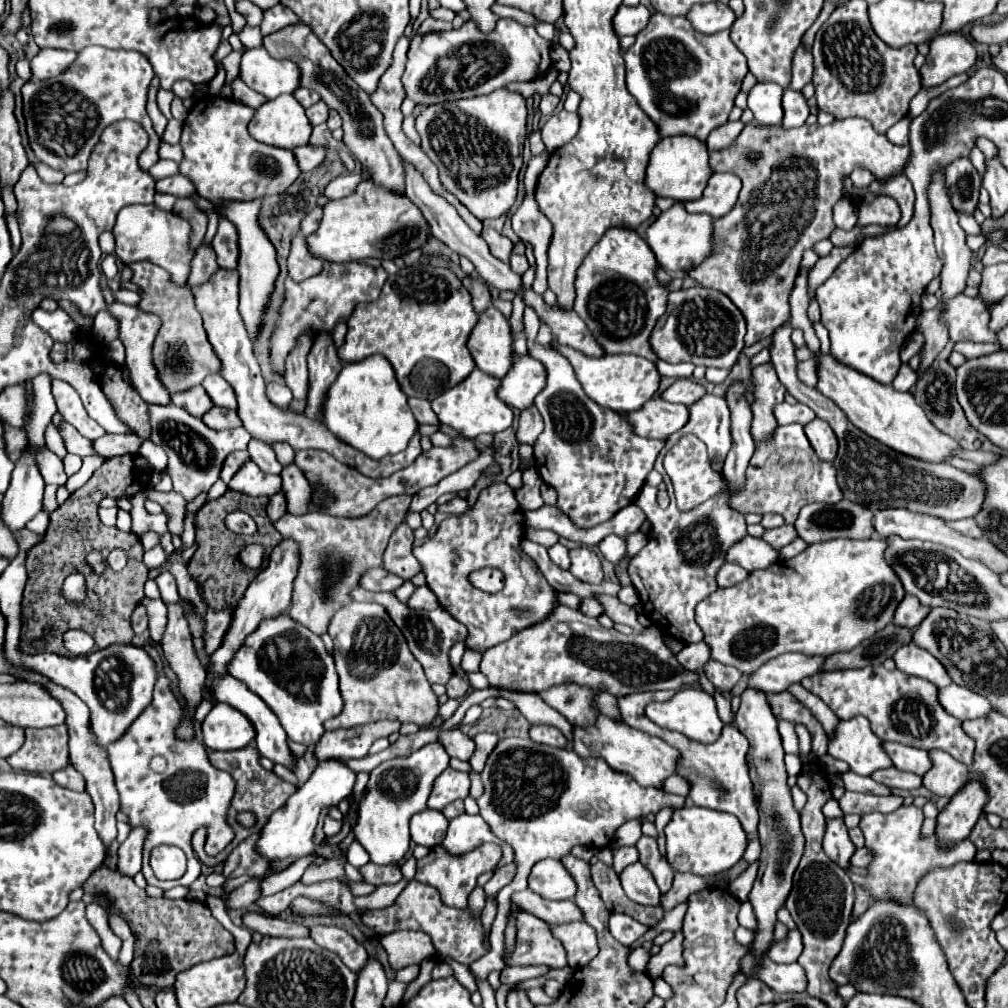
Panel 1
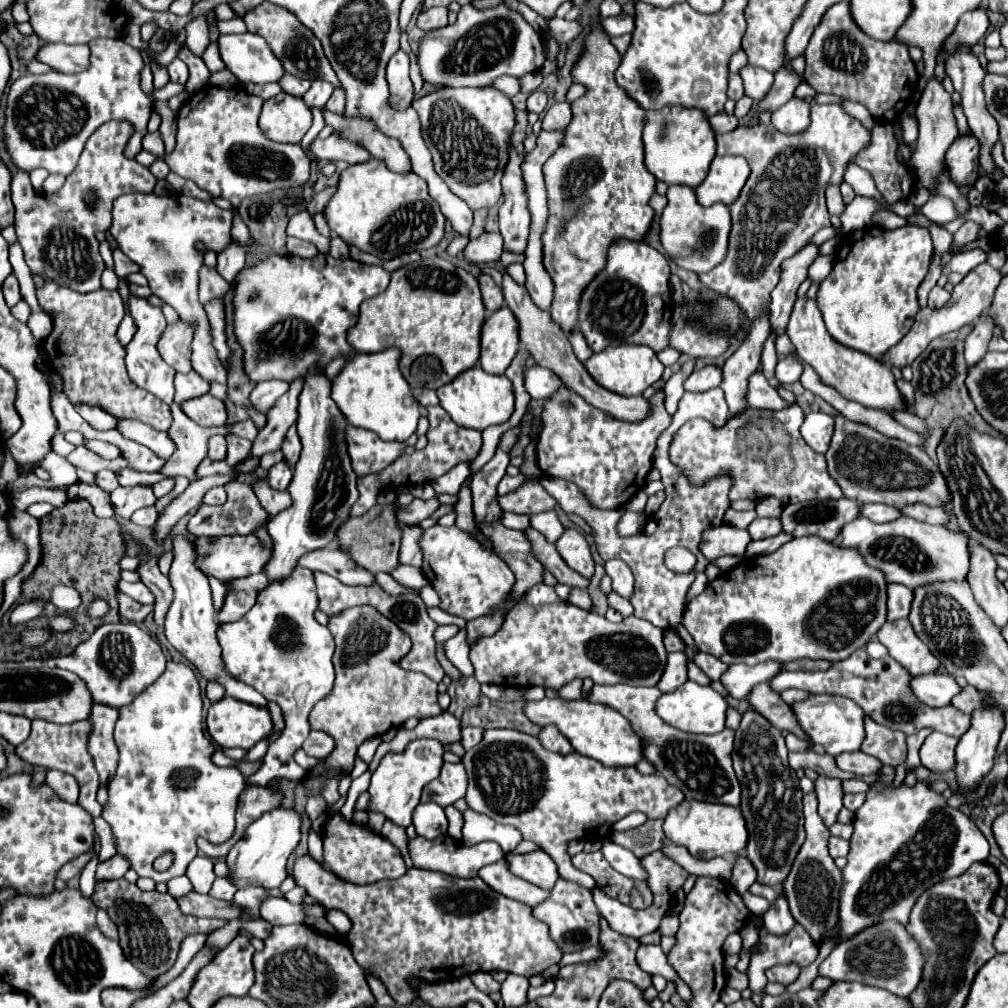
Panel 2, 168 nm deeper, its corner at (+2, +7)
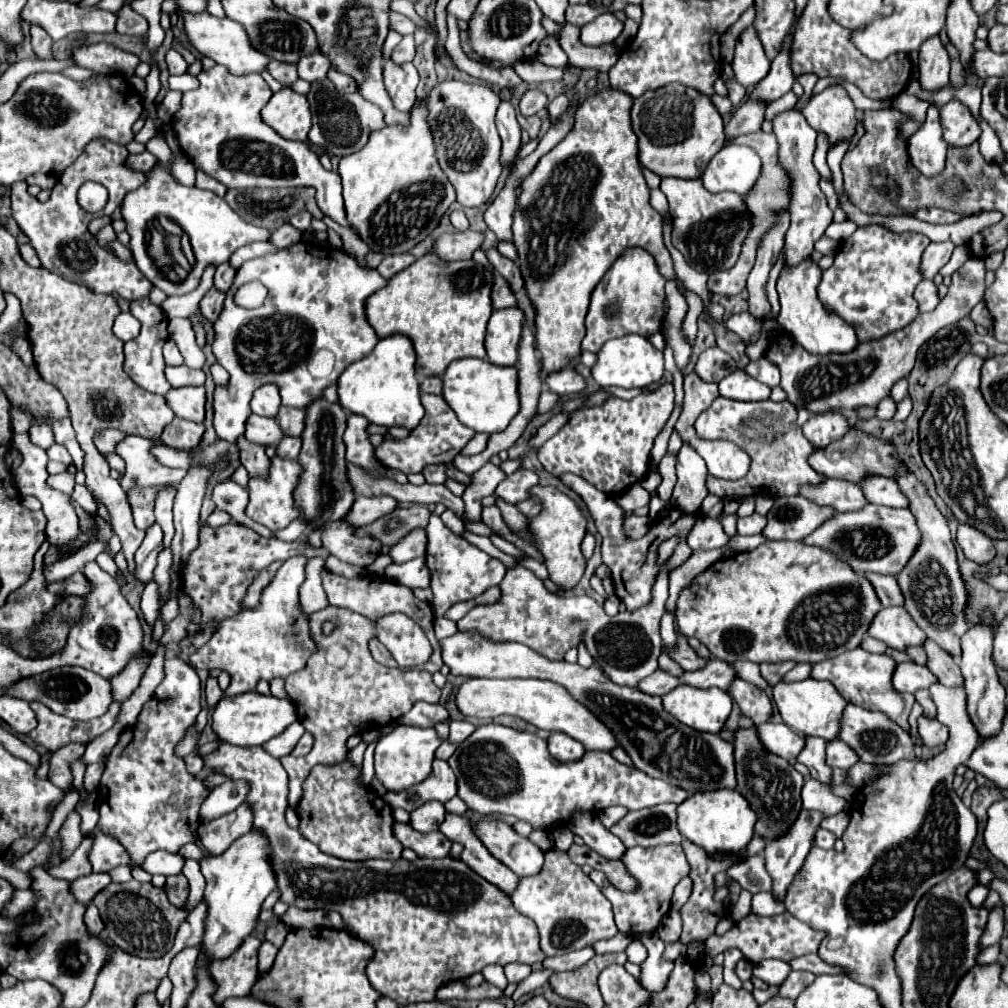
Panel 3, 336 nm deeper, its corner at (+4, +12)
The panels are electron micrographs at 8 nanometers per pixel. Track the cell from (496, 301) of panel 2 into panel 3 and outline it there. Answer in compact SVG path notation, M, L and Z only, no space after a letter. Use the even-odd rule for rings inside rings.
M494 274L494 284L492 284L492 306L494 308L508 308L516 304L516 296L510 292L510 286L506 280L498 274Z

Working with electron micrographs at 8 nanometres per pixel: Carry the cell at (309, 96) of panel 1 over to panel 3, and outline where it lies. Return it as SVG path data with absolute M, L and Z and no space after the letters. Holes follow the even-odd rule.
M272 60L268 64L268 72L282 84L282 86L292 86L296 80L298 80L298 72L296 72L296 66L292 64L282 64L278 60Z

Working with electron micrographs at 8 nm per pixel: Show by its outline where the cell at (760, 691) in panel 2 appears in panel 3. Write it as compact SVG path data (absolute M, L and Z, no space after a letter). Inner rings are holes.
M736 680L730 686L730 694L740 706L742 714L752 718L754 724L764 724L772 716L772 702L768 700L766 692L760 690L758 686L746 682L746 680Z

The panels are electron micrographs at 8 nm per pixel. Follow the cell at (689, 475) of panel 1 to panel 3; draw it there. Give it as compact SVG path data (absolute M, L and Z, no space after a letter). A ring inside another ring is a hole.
M720 396L698 416L694 428L702 440L732 440L748 452L752 460L748 474L736 482L708 480L708 492L718 498L746 498L760 492L770 492L772 496L798 496L800 486L820 486L824 482L824 476L808 464L814 446L804 438L802 428L796 424L796 406L788 400L738 402Z

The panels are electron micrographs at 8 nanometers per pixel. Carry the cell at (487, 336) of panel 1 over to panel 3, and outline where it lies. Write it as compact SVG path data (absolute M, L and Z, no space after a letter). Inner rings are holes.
M516 306L492 312L486 334L486 354L490 364L496 366L516 364L522 322L524 322L522 310L518 310Z

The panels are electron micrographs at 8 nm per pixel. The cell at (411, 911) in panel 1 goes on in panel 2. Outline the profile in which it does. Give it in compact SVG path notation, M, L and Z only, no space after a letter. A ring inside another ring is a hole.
M302 855L294 861L292 877L298 887L306 889L306 895L328 909L338 909L348 915L348 919L352 921L348 941L358 965L378 977L384 983L388 995L398 1005L408 1005L418 997L416 989L412 987L412 979L418 979L422 983L438 983L478 971L506 971L530 977L558 963L562 957L562 951L548 935L548 927L542 921L534 919L528 905L492 891L480 877L456 879L436 871L412 867L398 879L382 879L372 885L354 885L324 869L310 855Z

